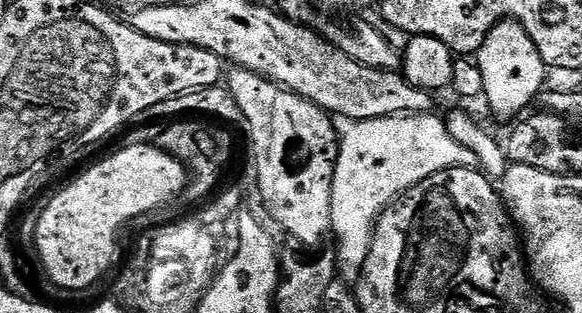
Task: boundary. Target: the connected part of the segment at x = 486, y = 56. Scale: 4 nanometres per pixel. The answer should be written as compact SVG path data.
M507 17L486 34L484 45L476 53L480 77L484 77L484 99L498 115L514 115L529 105L537 97L548 68L540 57L532 37L519 23Z

